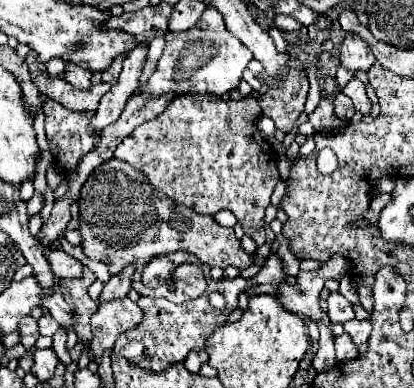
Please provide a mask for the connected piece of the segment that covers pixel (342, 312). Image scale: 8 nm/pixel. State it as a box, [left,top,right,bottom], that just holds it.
[327,291,355,325]

